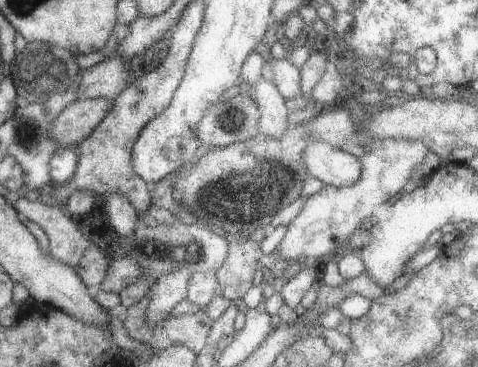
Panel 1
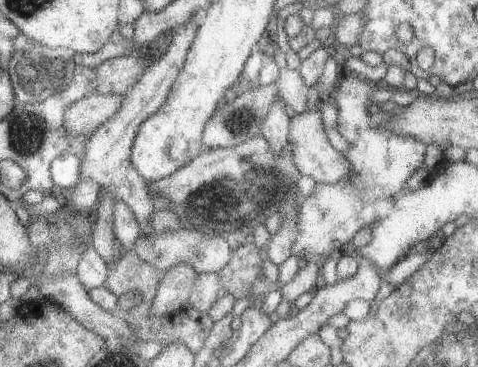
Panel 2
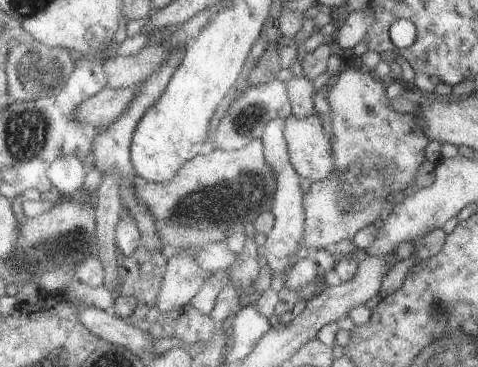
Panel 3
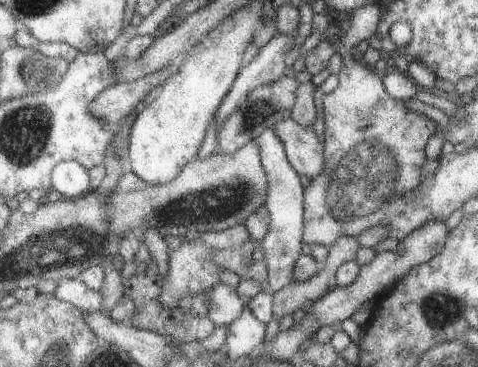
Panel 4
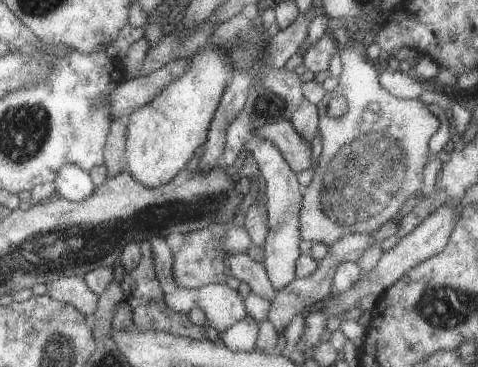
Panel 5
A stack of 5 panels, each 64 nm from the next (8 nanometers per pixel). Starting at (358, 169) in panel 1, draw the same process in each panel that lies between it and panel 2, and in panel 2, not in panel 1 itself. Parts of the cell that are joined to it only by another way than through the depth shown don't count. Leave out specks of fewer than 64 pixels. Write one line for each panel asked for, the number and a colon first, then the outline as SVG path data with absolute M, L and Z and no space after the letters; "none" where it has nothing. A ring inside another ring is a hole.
2: M309 110L301 116L291 118L291 126L289 126L289 142L293 144L293 162L297 166L297 170L301 172L301 176L309 176L311 180L315 180L317 184L337 184L341 180L347 180L353 174L351 168L351 160L347 160L347 156L343 152L337 152L329 140L323 136L321 132L321 112L319 110Z

